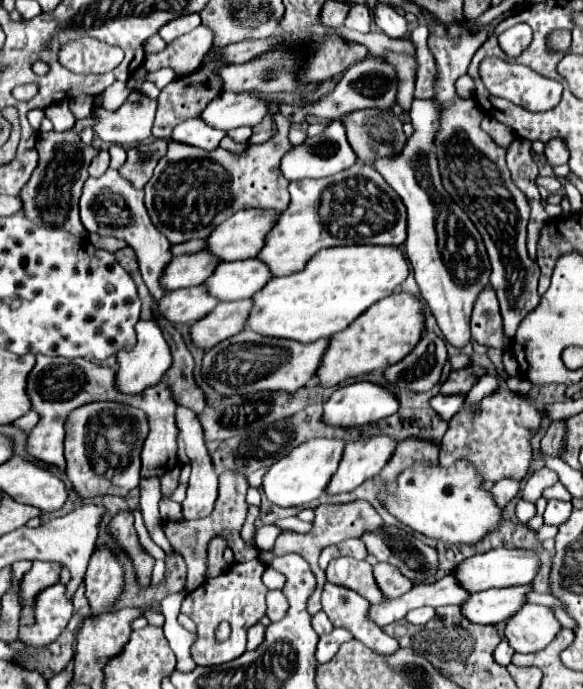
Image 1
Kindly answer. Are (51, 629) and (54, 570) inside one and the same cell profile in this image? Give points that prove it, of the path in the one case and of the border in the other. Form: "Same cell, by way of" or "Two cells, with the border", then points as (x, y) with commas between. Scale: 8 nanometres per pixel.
Two cells, with the border (20, 624), (26, 625), (34, 623), (32, 604), (37, 596), (37, 593), (40, 593), (43, 589), (49, 588), (51, 585), (60, 582)

